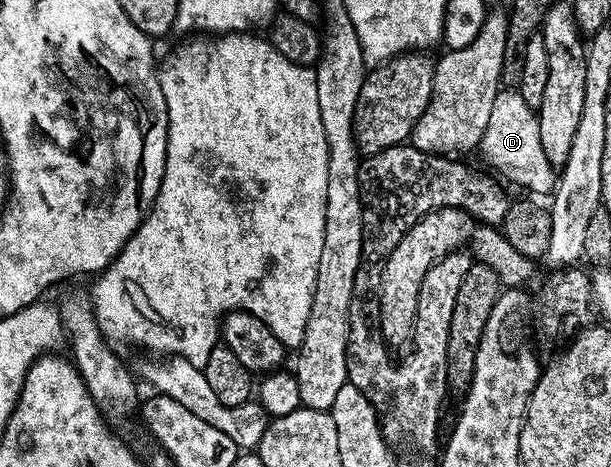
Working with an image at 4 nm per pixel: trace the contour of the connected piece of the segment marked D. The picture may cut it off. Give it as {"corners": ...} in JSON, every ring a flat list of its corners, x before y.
{"corners":[[501,89,493,101,493,113,489,113,489,125,485,125,485,133,481,144,481,152,511,182,527,191,532,191,532,196,550,196,557,186,557,171,551,166,549,157,545,157,545,149,541,149,541,129,536,108,525,105,525,97,521,97,518,90]]}

